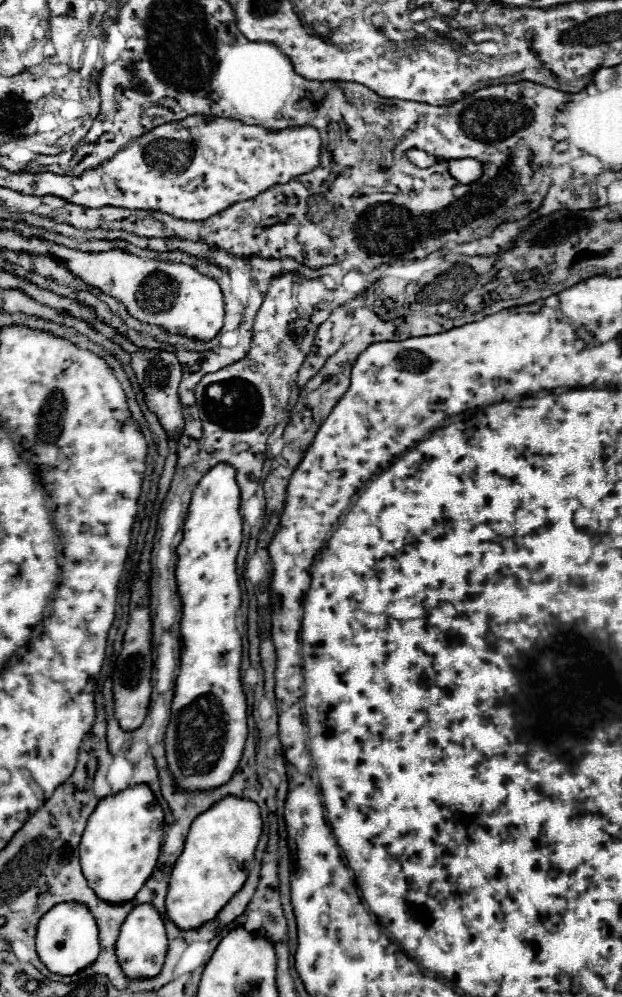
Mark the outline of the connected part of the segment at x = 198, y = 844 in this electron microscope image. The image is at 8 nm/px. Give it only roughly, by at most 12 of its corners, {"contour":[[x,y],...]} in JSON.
{"contour":[[229,795],[191,823],[167,919],[201,927],[243,889],[263,821]]}

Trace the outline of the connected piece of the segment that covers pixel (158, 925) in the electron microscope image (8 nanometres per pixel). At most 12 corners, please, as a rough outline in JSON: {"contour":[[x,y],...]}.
{"contour":[[137,905],[115,943],[129,979],[159,975],[167,953],[161,915]]}

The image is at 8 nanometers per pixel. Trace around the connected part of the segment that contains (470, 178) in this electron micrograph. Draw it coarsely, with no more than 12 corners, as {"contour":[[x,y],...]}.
{"contour":[[449,159],[449,175],[463,185],[483,177],[479,159]]}

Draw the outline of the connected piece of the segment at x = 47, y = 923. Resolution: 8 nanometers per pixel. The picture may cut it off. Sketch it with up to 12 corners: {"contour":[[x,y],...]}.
{"contour":[[59,903],[37,925],[37,953],[55,975],[99,955],[97,925],[81,903]]}

